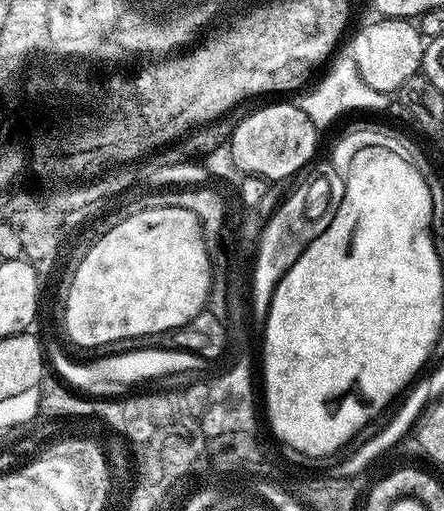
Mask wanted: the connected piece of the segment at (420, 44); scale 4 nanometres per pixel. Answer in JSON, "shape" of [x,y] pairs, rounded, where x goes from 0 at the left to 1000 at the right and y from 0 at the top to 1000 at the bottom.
{"shape":[[[851,33],[847,41],[831,43],[797,63],[795,76],[788,78],[786,92],[782,92],[782,104],[809,131],[809,149],[827,176],[842,176],[854,188],[892,186],[903,168],[917,164],[917,157],[926,157],[926,149],[935,149],[946,139],[959,76],[923,37]]]}

